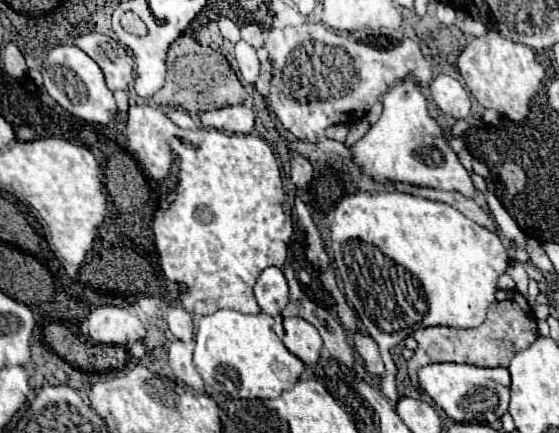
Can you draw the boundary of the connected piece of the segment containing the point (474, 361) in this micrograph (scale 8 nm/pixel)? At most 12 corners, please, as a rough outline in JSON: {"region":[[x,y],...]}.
{"region":[[499,291],[475,329],[427,327],[407,361],[507,367],[537,339],[519,291]]}

